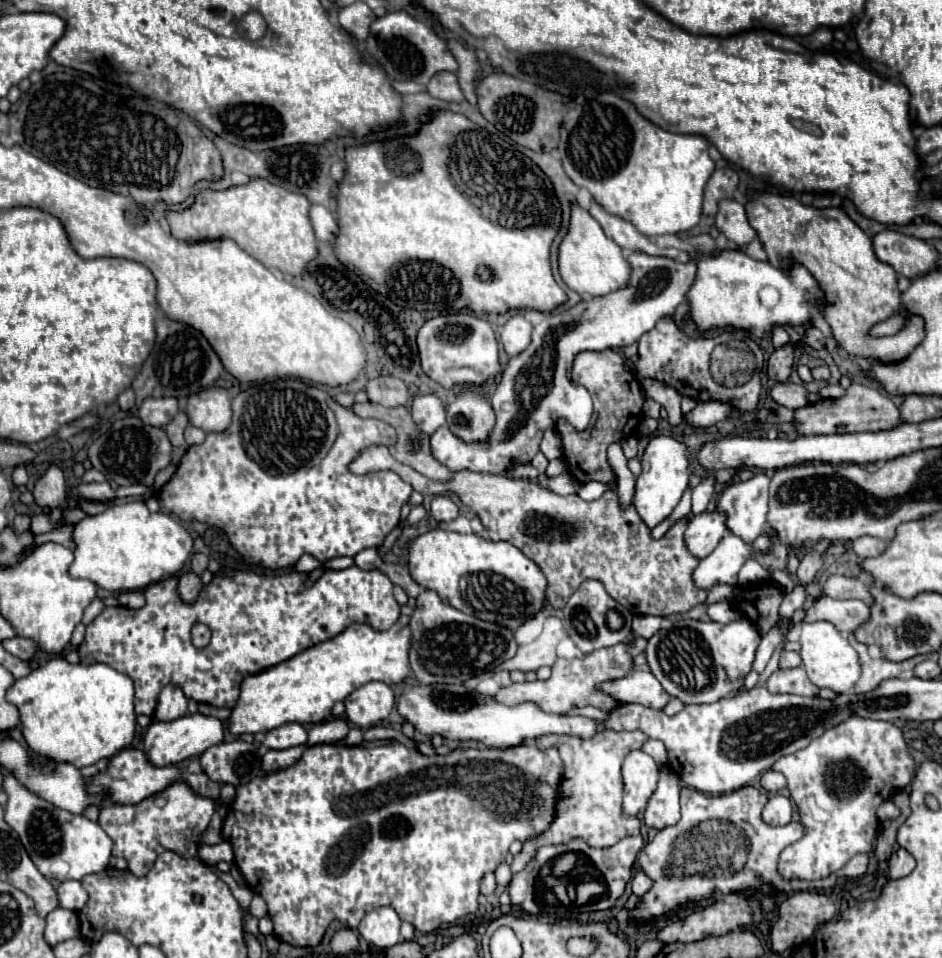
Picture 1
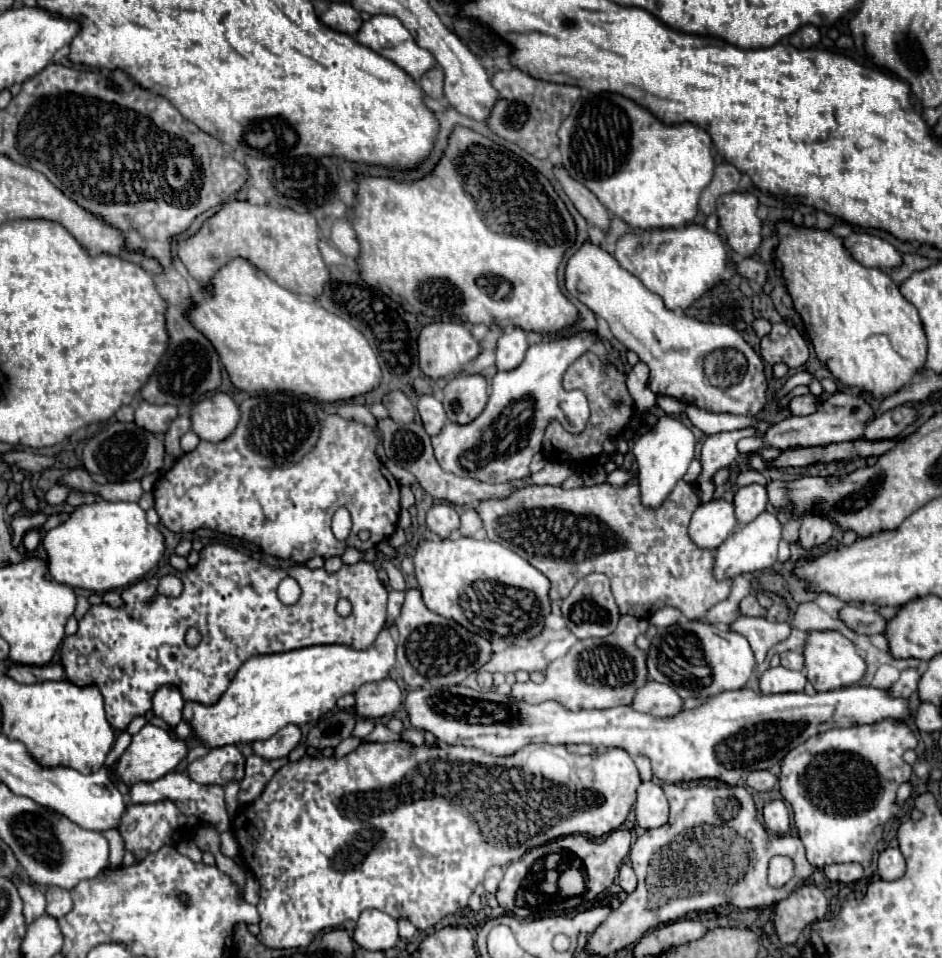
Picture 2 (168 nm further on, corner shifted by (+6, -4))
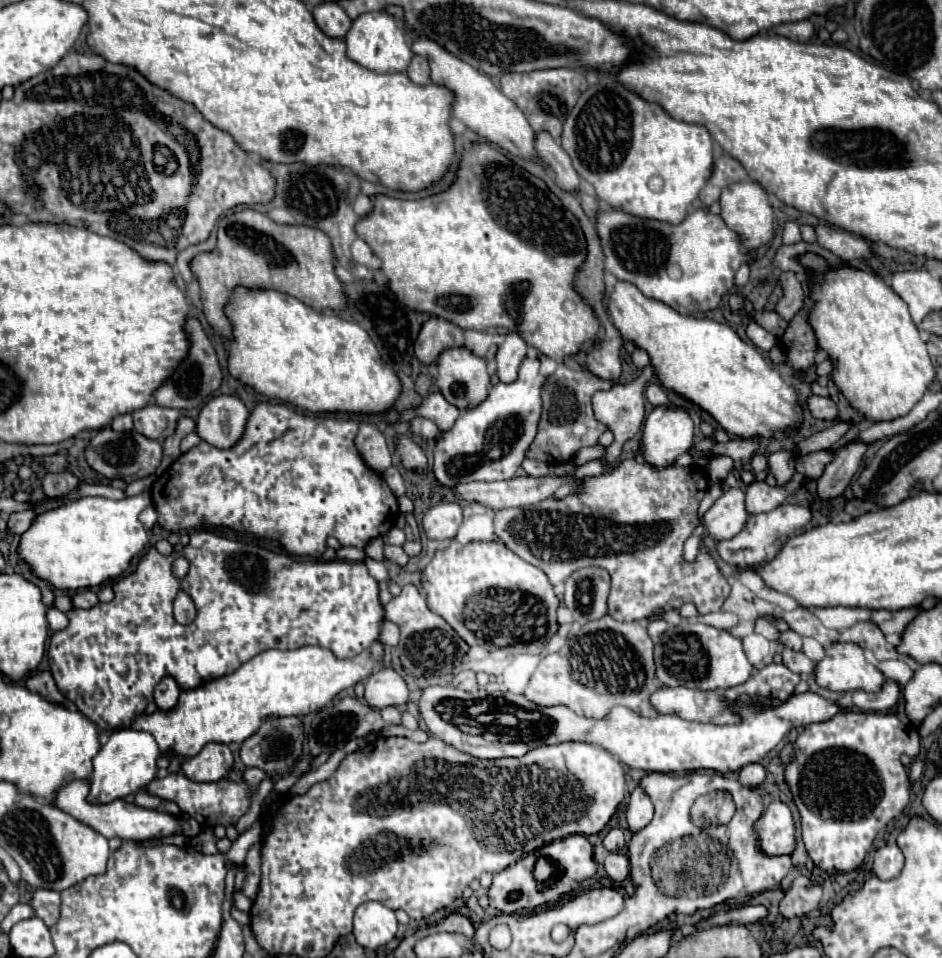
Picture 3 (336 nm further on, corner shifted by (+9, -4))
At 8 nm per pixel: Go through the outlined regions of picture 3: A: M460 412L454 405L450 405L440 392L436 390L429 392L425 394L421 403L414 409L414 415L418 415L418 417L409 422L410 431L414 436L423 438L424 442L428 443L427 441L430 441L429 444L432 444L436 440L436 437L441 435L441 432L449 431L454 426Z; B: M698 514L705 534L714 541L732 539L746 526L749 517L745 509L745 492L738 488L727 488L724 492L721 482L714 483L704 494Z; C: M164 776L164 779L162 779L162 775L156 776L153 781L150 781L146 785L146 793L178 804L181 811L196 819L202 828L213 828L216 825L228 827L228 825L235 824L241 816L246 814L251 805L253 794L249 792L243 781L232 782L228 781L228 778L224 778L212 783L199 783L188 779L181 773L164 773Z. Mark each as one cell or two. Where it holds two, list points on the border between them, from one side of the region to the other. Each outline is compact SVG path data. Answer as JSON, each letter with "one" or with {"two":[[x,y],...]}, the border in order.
{"A":{"two":[[418,417],[424,416],[429,418],[440,432]]},"B":{"two":[[723,491],[703,513],[701,518]]},"C":"one"}

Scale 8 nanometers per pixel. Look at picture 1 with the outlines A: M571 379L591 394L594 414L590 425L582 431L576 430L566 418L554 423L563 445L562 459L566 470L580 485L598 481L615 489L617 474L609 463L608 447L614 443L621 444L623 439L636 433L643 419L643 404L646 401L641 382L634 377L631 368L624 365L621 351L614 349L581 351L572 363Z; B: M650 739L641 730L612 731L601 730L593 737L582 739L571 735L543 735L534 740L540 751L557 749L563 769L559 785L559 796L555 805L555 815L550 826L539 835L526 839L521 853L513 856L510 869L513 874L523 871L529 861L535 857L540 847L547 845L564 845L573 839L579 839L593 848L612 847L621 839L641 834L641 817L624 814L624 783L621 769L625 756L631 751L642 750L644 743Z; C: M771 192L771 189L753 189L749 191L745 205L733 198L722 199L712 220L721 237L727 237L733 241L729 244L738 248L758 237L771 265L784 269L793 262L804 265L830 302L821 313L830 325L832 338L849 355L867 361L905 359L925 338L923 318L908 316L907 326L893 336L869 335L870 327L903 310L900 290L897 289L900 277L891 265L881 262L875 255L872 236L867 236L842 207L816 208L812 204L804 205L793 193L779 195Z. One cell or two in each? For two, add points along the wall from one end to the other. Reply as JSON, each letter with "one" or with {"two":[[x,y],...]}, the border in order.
{"A":"one","B":"one","C":{"two":[[744,205],[746,218],[756,232],[756,236]]}}

